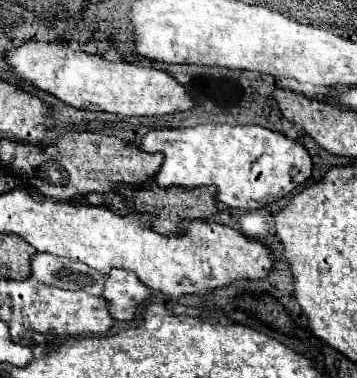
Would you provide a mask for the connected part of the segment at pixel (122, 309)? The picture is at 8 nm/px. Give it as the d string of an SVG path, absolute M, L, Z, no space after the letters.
M112 269L110 275L104 277L102 297L106 303L110 303L116 319L130 321L136 313L136 307L150 297L150 289L142 285L134 273Z

